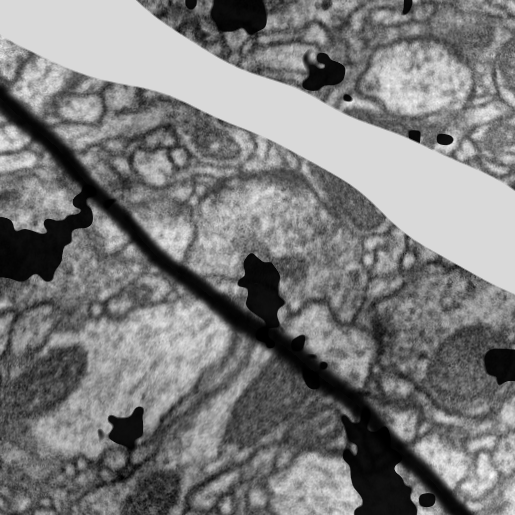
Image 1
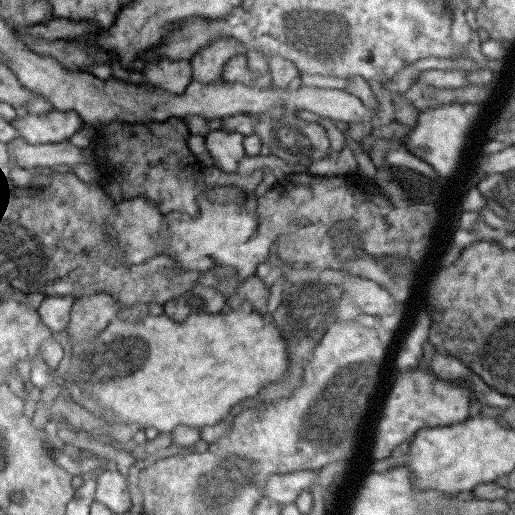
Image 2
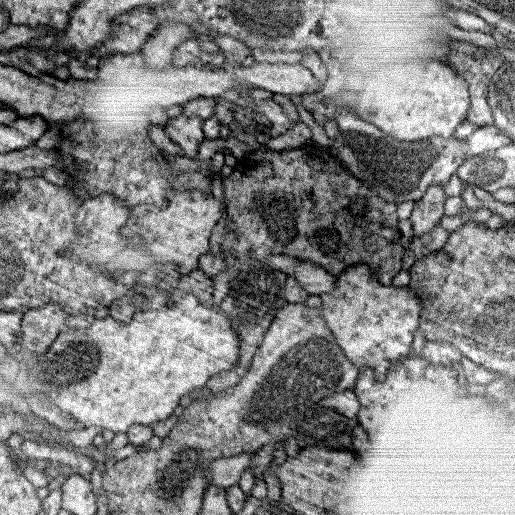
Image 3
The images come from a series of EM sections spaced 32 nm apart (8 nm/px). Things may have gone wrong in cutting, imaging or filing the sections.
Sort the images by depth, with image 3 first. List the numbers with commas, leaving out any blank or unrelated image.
3, 2, 1

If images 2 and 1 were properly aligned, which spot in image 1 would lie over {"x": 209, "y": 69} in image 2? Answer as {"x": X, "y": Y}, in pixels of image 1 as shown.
{"x": 122, "y": 95}

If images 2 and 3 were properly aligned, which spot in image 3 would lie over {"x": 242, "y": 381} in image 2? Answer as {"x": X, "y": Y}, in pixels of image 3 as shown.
{"x": 190, "y": 373}

